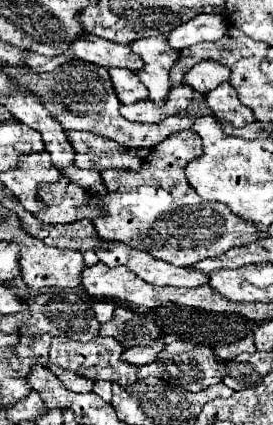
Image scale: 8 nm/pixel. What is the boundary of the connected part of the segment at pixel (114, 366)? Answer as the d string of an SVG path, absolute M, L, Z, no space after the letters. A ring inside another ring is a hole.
M53 337L49 361L51 365L61 365L65 369L77 371L91 381L111 381L111 383L119 383L121 387L127 387L137 381L137 367L121 361L119 359L121 353L123 353L123 347L113 337L95 337L89 343L79 343L67 337Z

